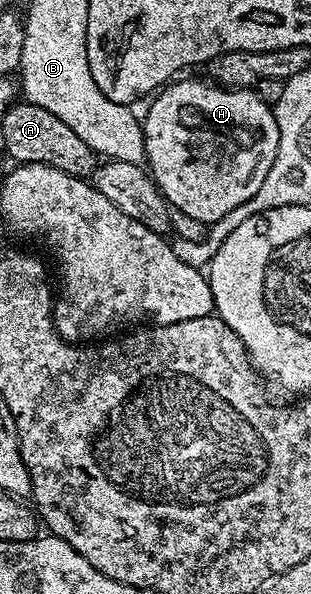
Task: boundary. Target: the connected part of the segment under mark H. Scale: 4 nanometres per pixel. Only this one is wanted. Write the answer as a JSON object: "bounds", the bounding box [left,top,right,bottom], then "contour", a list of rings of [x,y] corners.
{"bounds":[143,80,279,226],"contour":[[[180,80],[164,85],[150,99],[154,100],[149,104],[149,113],[143,116],[147,171],[176,211],[210,226],[225,214],[231,214],[235,206],[243,206],[263,186],[263,178],[267,178],[267,170],[271,170],[279,150],[279,126],[271,105],[256,91],[223,88],[201,80]]]}

